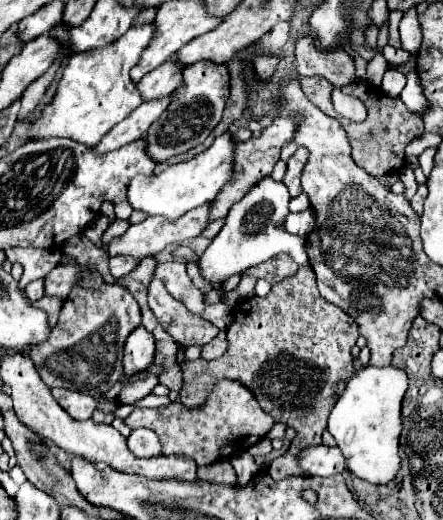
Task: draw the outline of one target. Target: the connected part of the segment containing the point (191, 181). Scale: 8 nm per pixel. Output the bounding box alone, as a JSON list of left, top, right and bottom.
[129,130,237,220]

